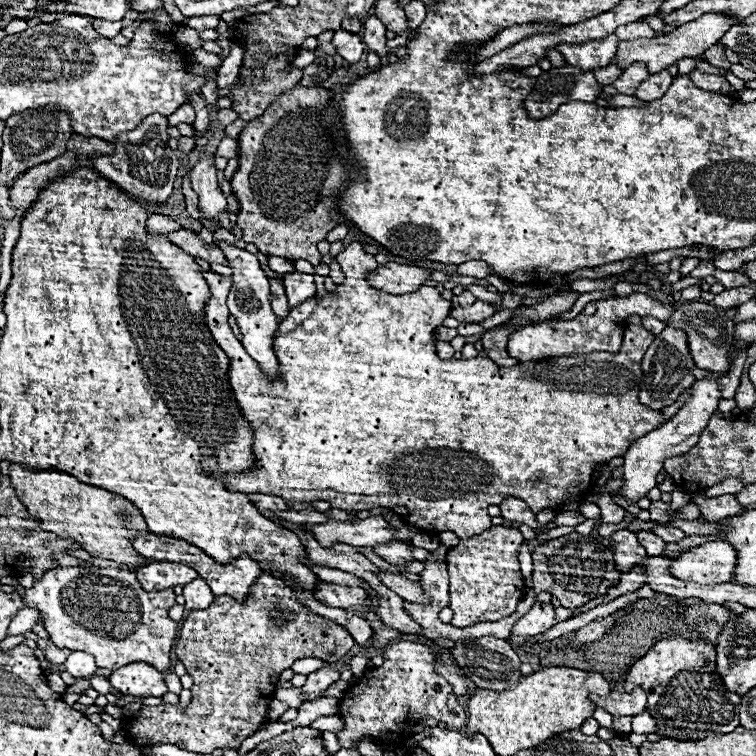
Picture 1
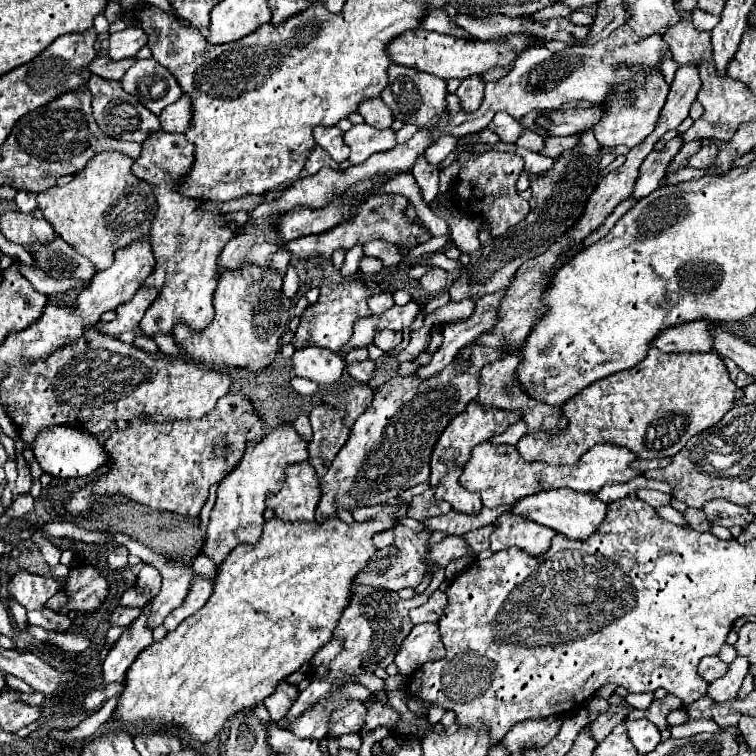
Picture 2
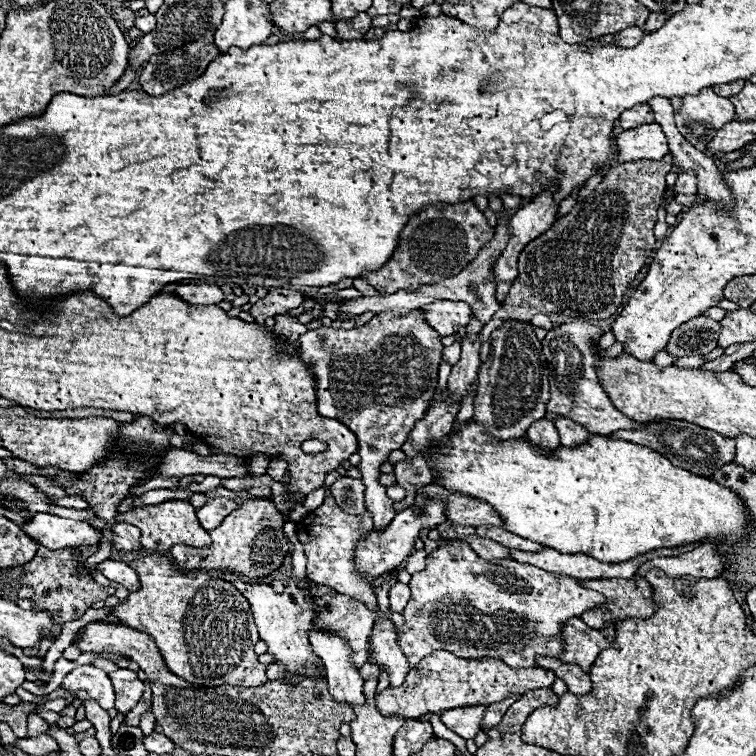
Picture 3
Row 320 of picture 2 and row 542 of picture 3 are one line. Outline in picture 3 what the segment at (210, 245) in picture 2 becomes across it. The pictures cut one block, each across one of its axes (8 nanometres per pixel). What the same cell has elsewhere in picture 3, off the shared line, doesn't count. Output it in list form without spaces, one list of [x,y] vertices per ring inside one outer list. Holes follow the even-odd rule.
[[[170,500],[156,506],[140,506],[132,508],[124,514],[116,514],[116,522],[128,522],[140,528],[142,532],[142,546],[156,552],[168,552],[174,544],[188,544],[194,548],[204,548],[210,544],[208,532],[198,524],[196,510],[186,500]]]

